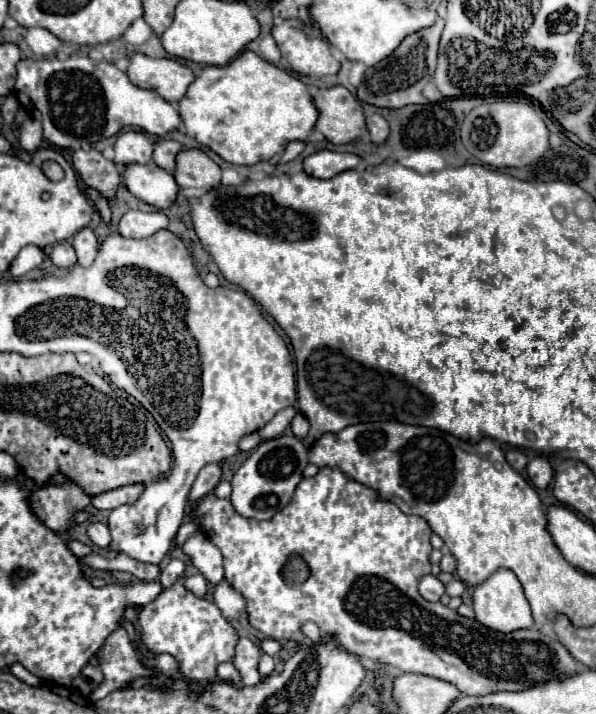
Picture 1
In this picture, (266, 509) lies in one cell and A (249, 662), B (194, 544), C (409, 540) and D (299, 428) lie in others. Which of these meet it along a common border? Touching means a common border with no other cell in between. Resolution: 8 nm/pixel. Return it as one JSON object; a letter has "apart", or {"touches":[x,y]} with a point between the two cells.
{"A":"apart","B":"apart","C":{"touches":[275,512]},"D":{"touches":[295,436]}}

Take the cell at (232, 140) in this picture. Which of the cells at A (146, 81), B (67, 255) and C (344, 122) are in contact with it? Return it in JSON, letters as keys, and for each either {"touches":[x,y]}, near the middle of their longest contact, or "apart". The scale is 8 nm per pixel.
{"A":{"touches":[187,88]},"B":"apart","C":{"touches":[318,114]}}

